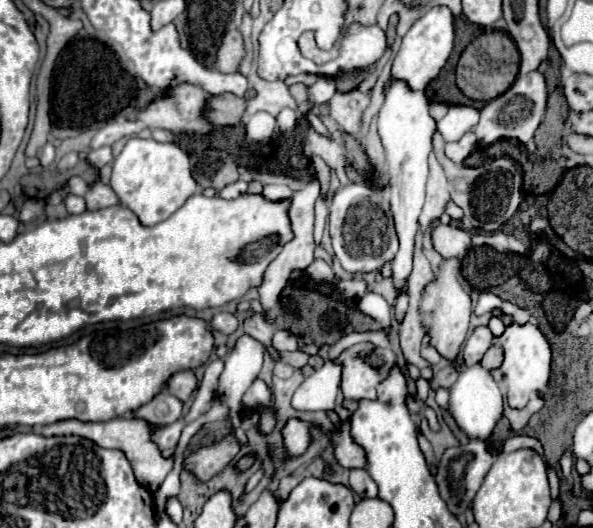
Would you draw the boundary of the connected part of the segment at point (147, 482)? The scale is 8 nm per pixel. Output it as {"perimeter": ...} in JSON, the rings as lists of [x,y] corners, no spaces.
{"perimeter":[[[121,416],[121,418],[115,418],[115,420],[109,420],[109,422],[79,422],[79,420],[63,420],[63,422],[55,422],[55,424],[49,424],[49,426],[43,426],[39,432],[43,436],[65,436],[65,434],[75,434],[75,436],[81,436],[81,438],[87,438],[87,440],[93,440],[97,446],[101,448],[115,448],[115,450],[121,450],[127,460],[131,462],[133,466],[133,472],[135,472],[135,478],[141,486],[145,486],[147,490],[157,490],[157,486],[165,480],[165,476],[173,470],[173,462],[175,462],[175,454],[173,456],[163,456],[163,452],[159,450],[159,446],[151,440],[151,434],[155,432],[157,428],[139,418],[139,416]]]}

